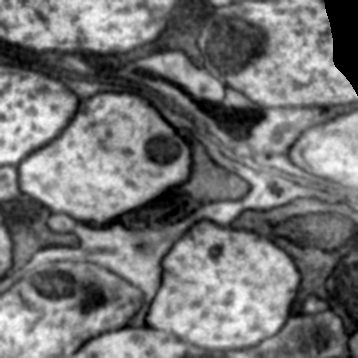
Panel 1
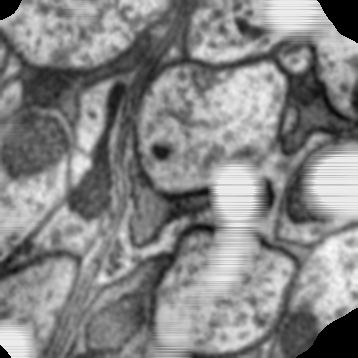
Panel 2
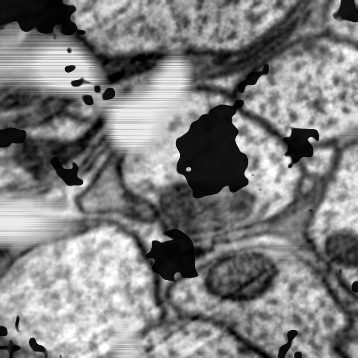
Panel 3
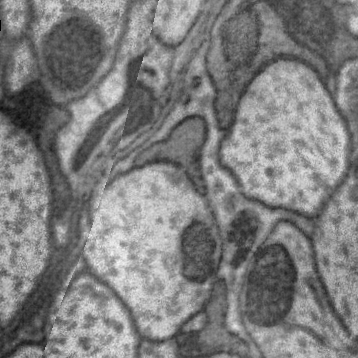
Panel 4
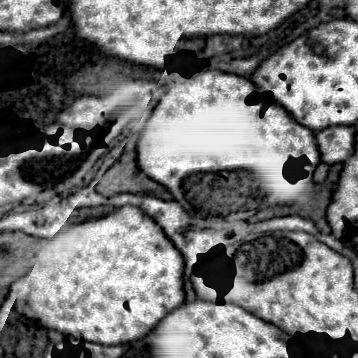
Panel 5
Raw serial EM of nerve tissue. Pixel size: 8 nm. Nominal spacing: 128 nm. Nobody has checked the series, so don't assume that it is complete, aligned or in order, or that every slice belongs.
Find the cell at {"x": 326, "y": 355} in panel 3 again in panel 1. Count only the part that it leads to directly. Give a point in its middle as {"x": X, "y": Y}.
{"x": 55, "y": 308}

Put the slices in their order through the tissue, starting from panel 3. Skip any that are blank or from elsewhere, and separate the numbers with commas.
3, 5, 4, 2, 1

